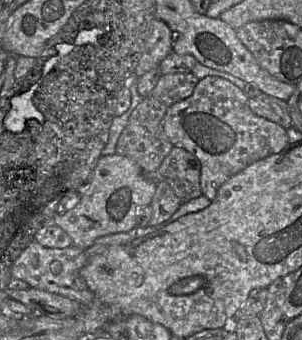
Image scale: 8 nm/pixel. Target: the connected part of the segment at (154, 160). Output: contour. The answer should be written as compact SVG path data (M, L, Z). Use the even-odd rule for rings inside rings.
M189 73L162 74L153 88L132 111L116 145L116 153L132 159L145 173L155 172L173 144L163 131L163 118L170 106L192 95L198 78Z

